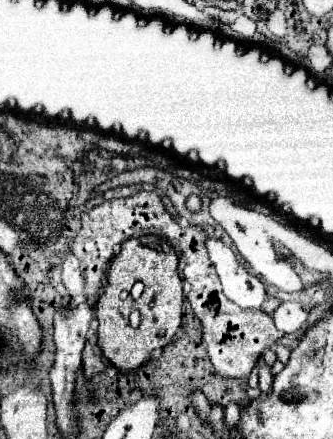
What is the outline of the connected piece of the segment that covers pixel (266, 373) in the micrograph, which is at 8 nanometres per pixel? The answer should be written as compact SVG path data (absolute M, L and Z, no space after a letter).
M261 363L259 365L259 389L261 389L261 393L271 393L271 385L273 385L271 367L267 367L265 363Z

